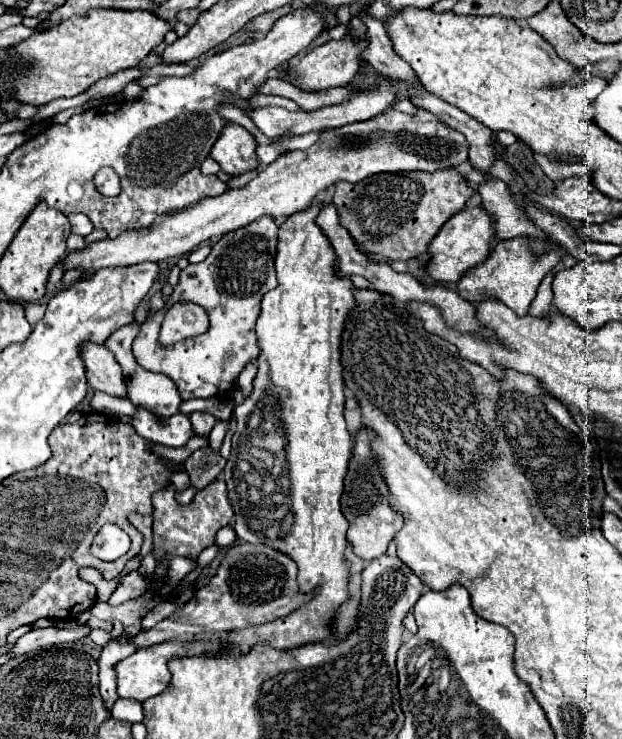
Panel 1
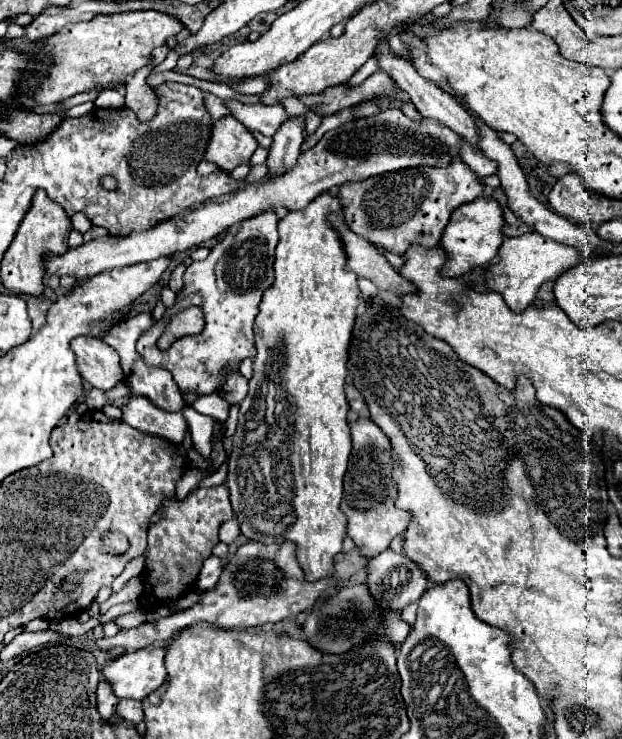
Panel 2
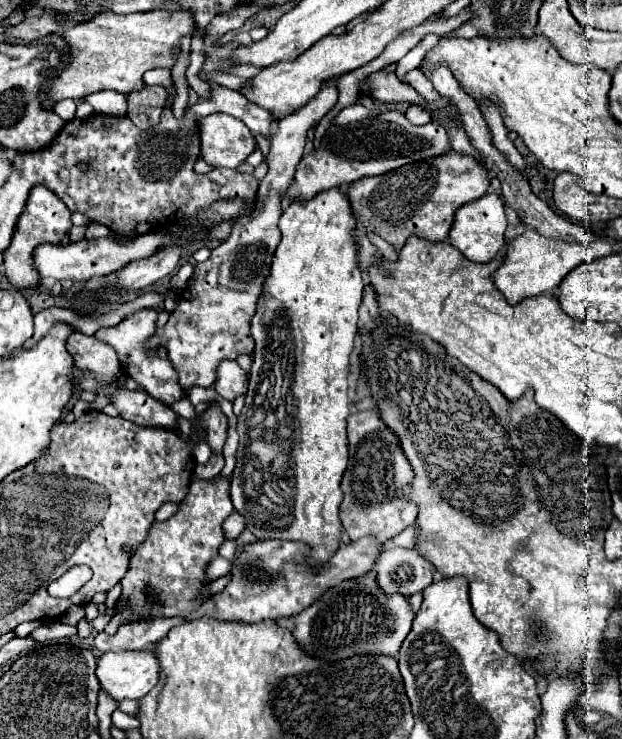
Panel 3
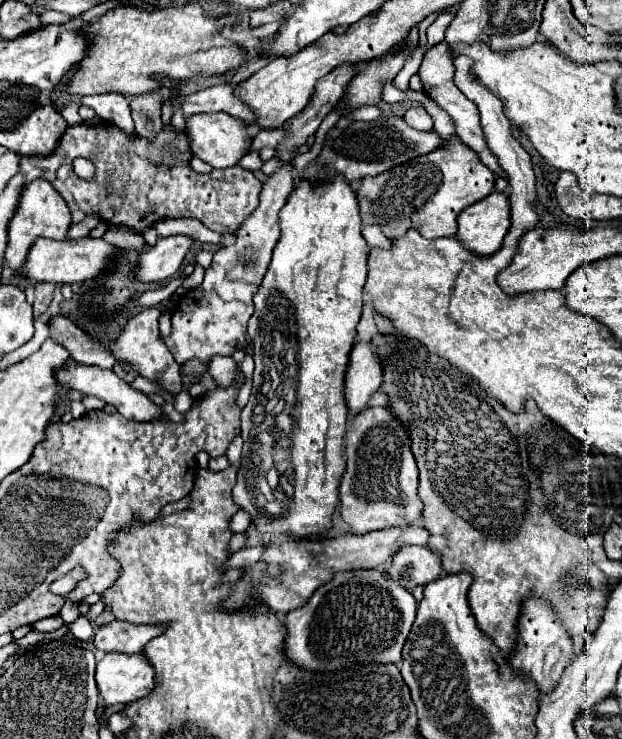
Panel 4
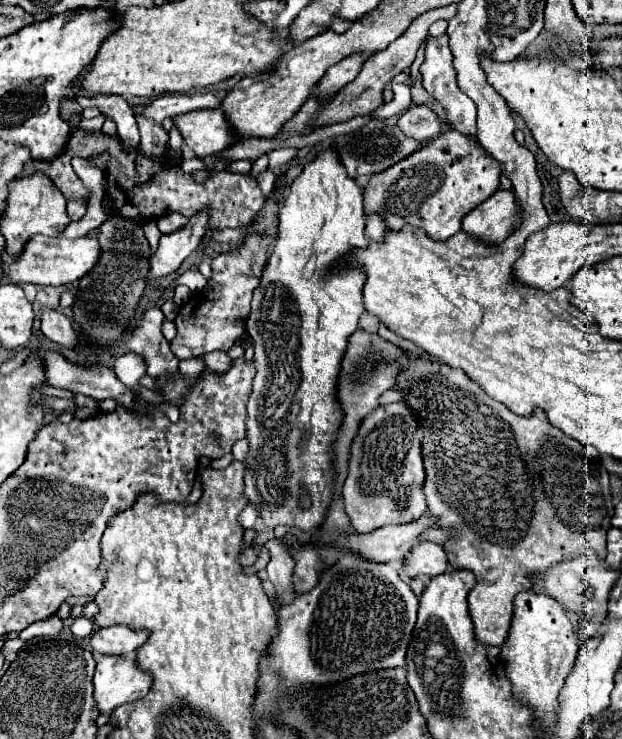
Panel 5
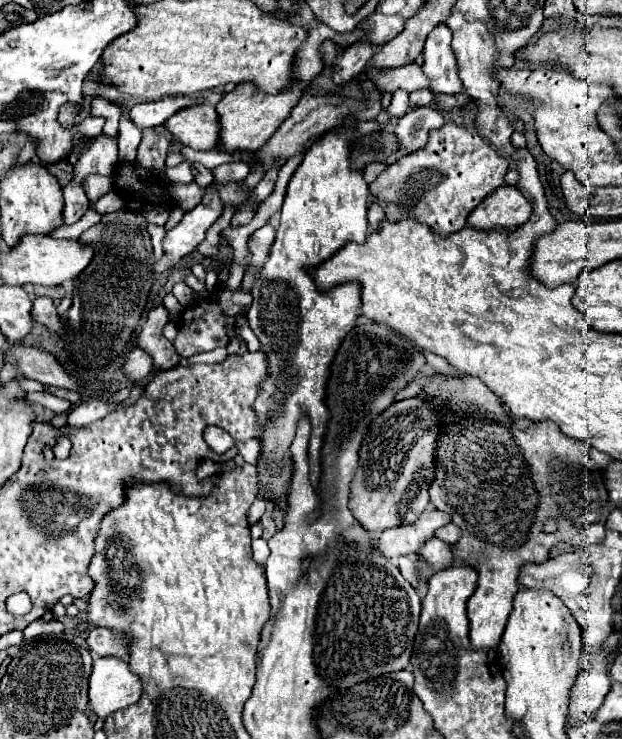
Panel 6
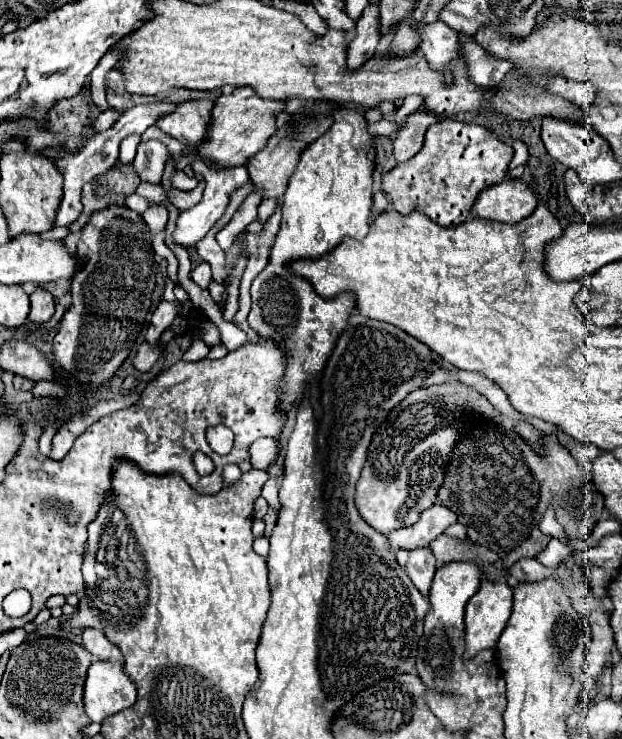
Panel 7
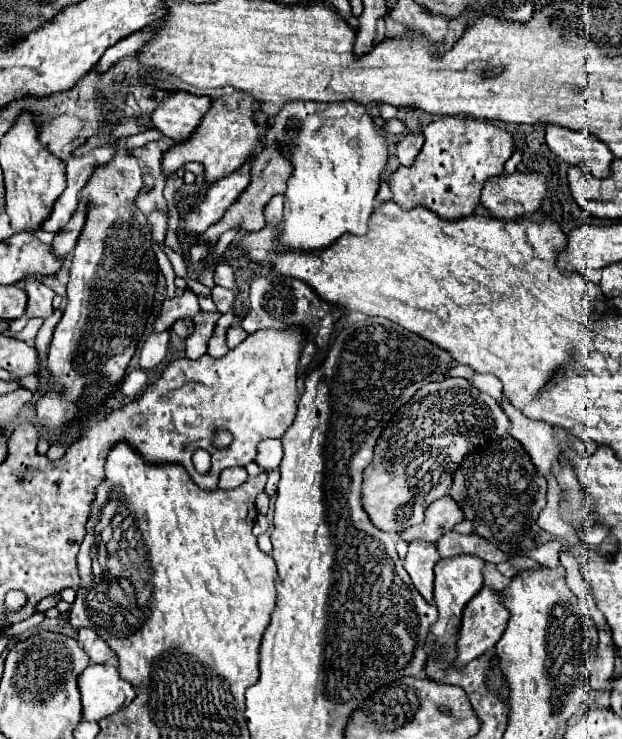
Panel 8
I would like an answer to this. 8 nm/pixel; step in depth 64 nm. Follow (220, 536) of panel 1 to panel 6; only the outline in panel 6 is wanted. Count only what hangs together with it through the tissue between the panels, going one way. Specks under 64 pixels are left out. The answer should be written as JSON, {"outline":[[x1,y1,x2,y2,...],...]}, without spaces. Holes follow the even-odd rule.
{"outline":[[256,498,256,502,250,506,250,512,248,512,248,522,254,524,262,518,262,514,266,512,266,500,264,498]]}

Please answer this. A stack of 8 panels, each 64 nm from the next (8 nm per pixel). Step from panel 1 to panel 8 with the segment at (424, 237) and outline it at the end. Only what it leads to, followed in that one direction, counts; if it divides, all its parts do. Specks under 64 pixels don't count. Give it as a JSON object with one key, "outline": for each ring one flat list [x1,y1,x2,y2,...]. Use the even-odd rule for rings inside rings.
{"outline":[[442,116,424,128,424,146,410,168,400,166,390,186,402,208,426,206,446,220,468,216,480,204,480,192,490,176,504,172,504,162,514,154,514,134,486,120]]}

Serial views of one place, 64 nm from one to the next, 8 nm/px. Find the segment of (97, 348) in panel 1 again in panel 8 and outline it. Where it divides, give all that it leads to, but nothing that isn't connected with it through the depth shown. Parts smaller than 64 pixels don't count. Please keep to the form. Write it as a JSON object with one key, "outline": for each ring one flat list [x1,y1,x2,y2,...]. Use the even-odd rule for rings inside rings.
{"outline":[[26,276,24,280,26,284,26,294,28,294,28,308,26,308,26,316,28,318,34,318,34,316,40,316,40,318,48,318,54,310,52,310,52,298,54,298,54,292,44,286,36,276]]}

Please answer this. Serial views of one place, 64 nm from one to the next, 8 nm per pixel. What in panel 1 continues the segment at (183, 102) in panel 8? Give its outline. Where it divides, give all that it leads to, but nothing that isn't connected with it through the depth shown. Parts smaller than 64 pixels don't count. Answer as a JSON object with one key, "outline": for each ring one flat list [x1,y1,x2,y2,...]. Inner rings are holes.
{"outline":[[226,122,216,144,212,146,210,158,214,158,228,174,244,174,260,166,256,160,254,136,236,122]]}

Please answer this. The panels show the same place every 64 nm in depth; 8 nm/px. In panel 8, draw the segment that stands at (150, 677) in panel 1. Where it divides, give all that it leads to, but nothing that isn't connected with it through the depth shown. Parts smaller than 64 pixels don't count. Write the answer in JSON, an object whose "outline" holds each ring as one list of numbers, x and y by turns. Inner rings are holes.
{"outline":[[90,664,78,676,78,688,82,690,82,718,102,720,122,706,134,700,134,688,130,682,118,676,116,666]]}

